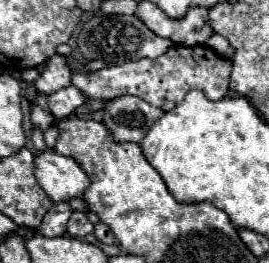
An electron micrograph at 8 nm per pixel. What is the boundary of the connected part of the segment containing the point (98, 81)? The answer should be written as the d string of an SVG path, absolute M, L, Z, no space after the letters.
M175 44L155 60L143 58L137 62L125 62L121 66L109 66L105 70L97 70L93 74L75 72L71 84L83 90L87 98L113 100L117 96L131 94L169 112L177 104L181 104L181 100L189 90L201 90L209 100L221 100L229 90L229 74L231 74L231 60L219 56L215 50L207 46L187 48Z

